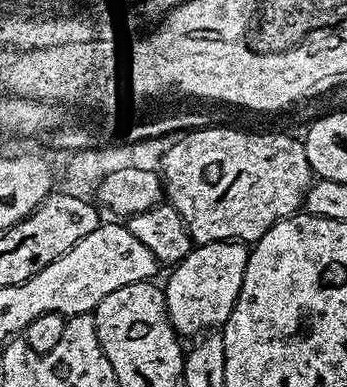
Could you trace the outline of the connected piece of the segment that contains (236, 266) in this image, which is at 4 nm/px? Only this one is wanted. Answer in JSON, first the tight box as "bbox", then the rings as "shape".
{"bbox":[163,240,249,336],"shape":[[[235,240],[201,242],[193,245],[192,251],[176,263],[169,273],[173,274],[168,278],[168,286],[165,285],[163,291],[164,302],[168,306],[168,319],[172,321],[177,335],[196,336],[205,328],[216,328],[227,322],[240,295],[249,253],[245,243]]]}

